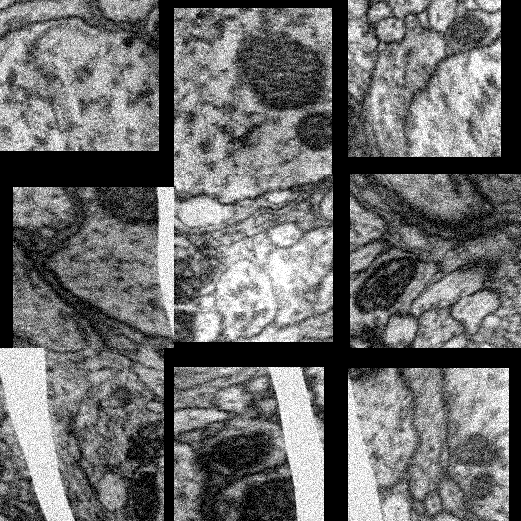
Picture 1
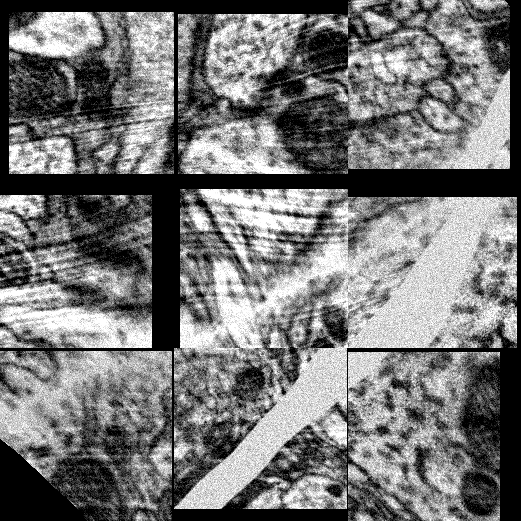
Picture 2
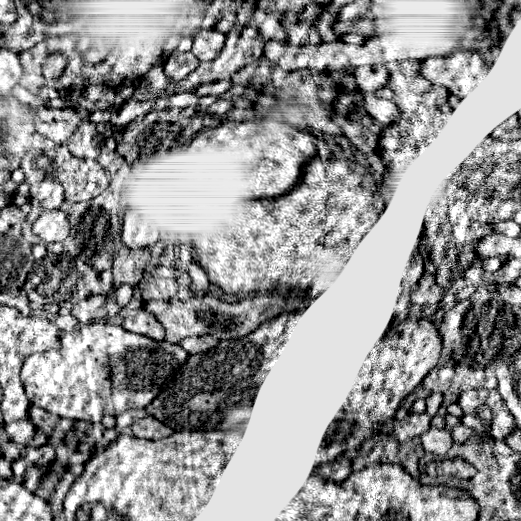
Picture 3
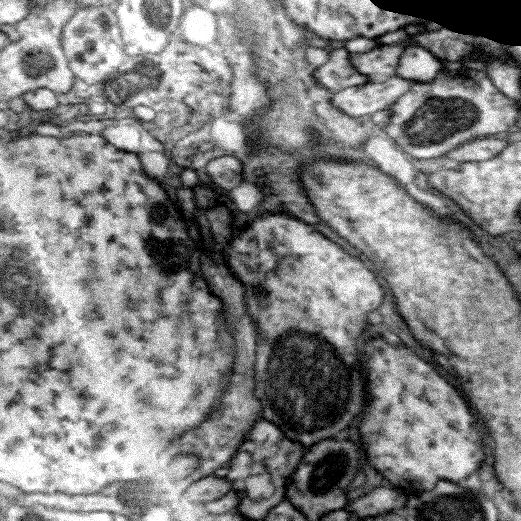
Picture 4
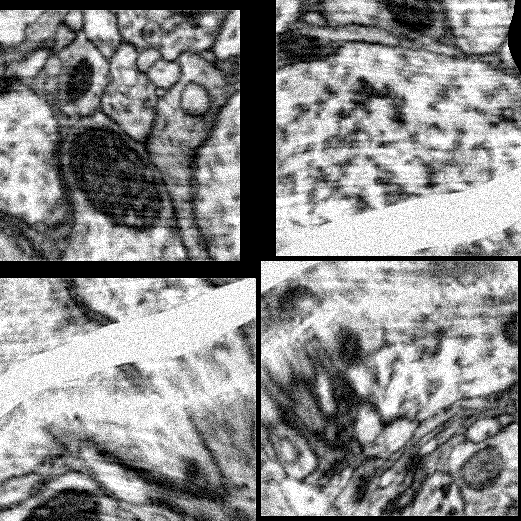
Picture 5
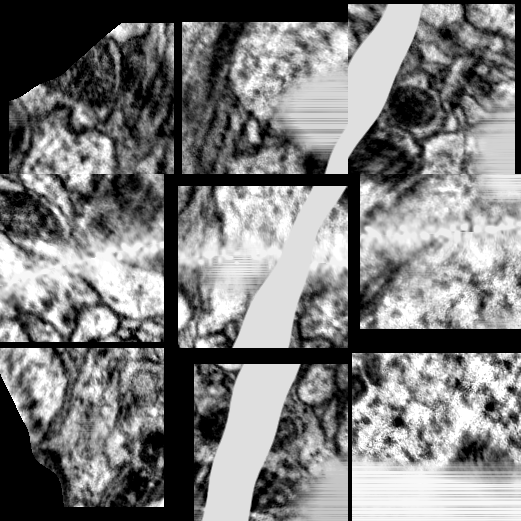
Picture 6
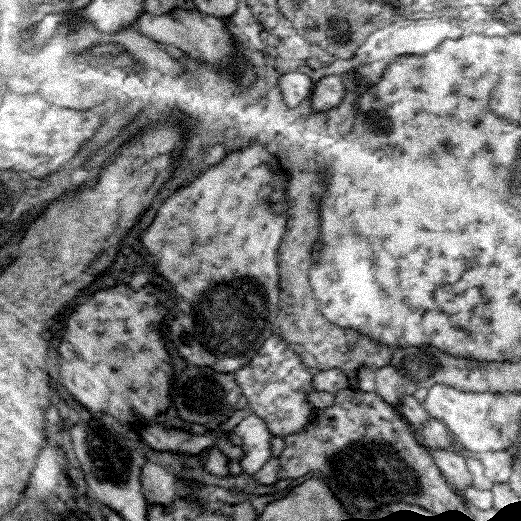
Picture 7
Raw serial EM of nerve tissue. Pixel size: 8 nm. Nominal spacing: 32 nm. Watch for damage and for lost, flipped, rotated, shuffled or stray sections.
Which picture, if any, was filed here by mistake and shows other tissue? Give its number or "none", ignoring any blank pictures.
3

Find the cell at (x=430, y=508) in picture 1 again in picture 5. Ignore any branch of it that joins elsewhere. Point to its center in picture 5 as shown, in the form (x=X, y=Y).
(x=308, y=409)

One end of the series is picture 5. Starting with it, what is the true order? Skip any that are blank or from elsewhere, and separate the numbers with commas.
5, 4, 1, 7, 2, 6

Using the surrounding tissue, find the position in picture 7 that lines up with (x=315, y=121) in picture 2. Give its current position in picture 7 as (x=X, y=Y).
(x=223, y=327)

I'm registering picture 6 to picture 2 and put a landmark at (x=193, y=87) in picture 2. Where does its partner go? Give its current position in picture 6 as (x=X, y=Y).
(x=221, y=97)

